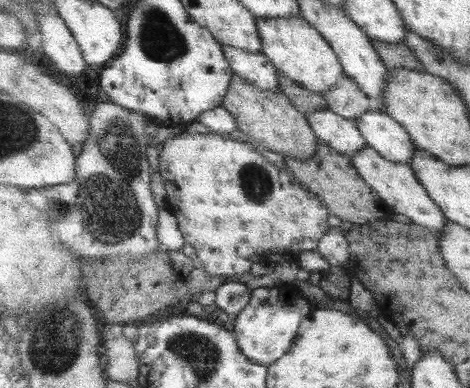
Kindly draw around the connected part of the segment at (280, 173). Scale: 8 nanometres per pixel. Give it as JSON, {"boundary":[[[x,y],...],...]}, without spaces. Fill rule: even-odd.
{"boundary":[[[182,131],[173,138],[164,141],[161,152],[159,153],[159,172],[163,177],[163,183],[167,191],[166,204],[175,212],[178,221],[180,221],[180,229],[184,233],[185,241],[196,249],[196,254],[201,260],[202,267],[208,274],[218,277],[225,275],[236,278],[242,273],[248,273],[252,269],[254,263],[266,262],[280,263],[282,261],[297,262],[300,253],[305,251],[314,251],[319,248],[320,241],[331,228],[328,219],[332,214],[330,208],[323,202],[314,192],[312,192],[305,184],[295,178],[289,170],[278,169],[274,163],[270,163],[262,153],[258,153],[252,144],[232,140],[227,135],[217,133],[187,133]]]}

